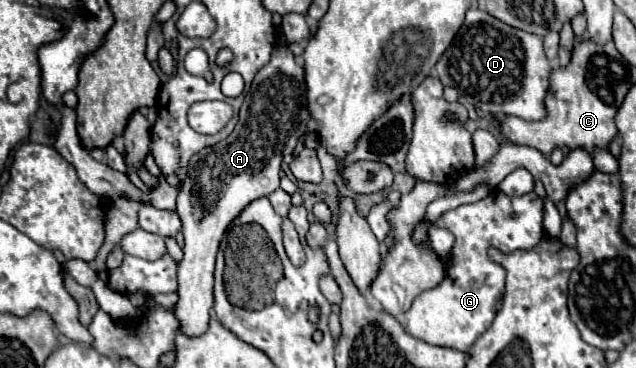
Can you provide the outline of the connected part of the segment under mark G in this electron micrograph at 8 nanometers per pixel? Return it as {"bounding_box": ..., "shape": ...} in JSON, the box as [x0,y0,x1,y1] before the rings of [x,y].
{"bounding_box":[404,190,544,352],"shape":[[[498,190],[478,202],[444,212],[436,226],[450,230],[456,238],[450,264],[444,272],[444,280],[436,288],[416,296],[410,310],[404,314],[404,330],[428,344],[468,352],[480,334],[490,328],[504,298],[506,270],[488,258],[488,248],[498,248],[504,254],[532,250],[544,238],[542,216],[542,198],[536,192],[514,198]]]}

